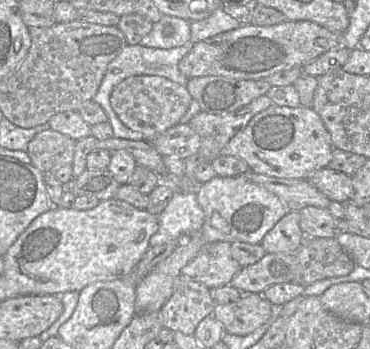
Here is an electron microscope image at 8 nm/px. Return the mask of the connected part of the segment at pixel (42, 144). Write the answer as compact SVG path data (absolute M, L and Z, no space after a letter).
M52 129L44 130L28 143L27 153L30 163L42 173L71 165L75 144L75 140L62 133Z

